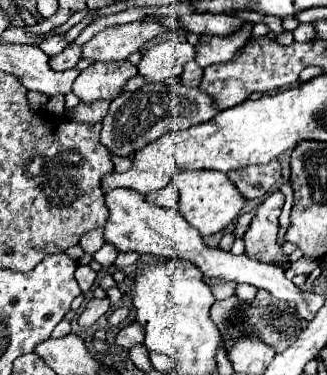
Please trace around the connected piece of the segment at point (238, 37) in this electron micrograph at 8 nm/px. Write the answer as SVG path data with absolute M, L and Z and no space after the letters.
M245 25L241 27L241 31L235 31L233 35L225 35L225 37L203 35L201 41L195 45L197 47L195 61L201 67L229 61L251 39L251 31L253 31L253 25Z

